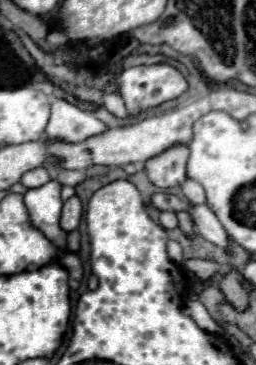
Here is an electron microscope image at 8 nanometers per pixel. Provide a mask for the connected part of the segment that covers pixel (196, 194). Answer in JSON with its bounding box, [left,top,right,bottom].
[181,179,205,203]

